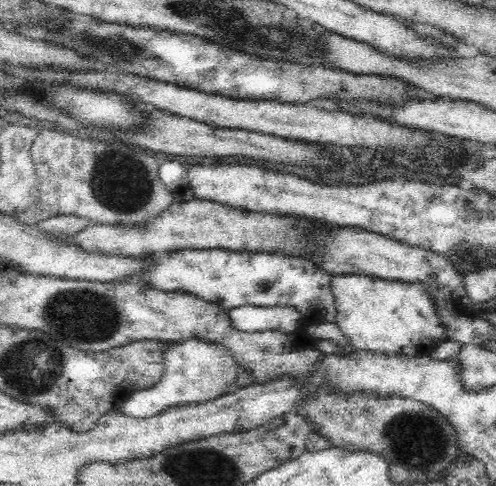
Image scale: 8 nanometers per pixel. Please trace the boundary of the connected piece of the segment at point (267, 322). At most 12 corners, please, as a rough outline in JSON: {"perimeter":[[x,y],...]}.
{"perimeter":[[282,306],[228,311],[240,332],[294,333],[302,318]]}

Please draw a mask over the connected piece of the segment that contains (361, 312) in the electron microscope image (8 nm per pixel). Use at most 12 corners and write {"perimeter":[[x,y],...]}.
{"perimeter":[[331,275],[358,349],[430,356],[448,340],[420,281]]}

